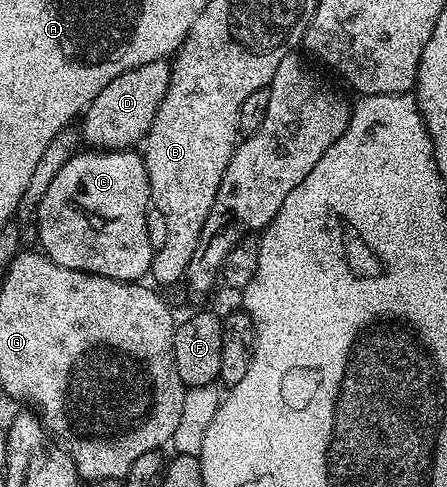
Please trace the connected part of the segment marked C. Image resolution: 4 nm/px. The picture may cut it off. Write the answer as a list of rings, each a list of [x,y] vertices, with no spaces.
[[[135,149],[77,152],[54,176],[37,212],[39,249],[62,268],[81,270],[119,282],[140,282],[152,269],[154,242],[148,235],[152,193],[143,157]]]

